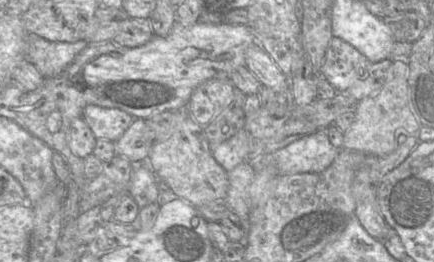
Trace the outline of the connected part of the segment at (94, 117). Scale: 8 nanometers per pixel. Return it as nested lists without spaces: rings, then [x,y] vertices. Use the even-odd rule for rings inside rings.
[[[92,104],[84,108],[82,118],[96,139],[104,139],[114,143],[119,140],[135,119],[123,110]]]

